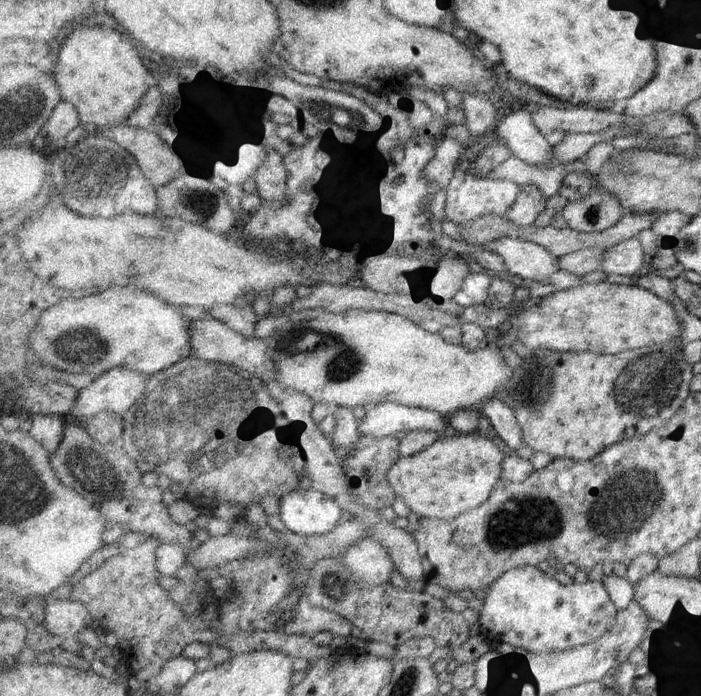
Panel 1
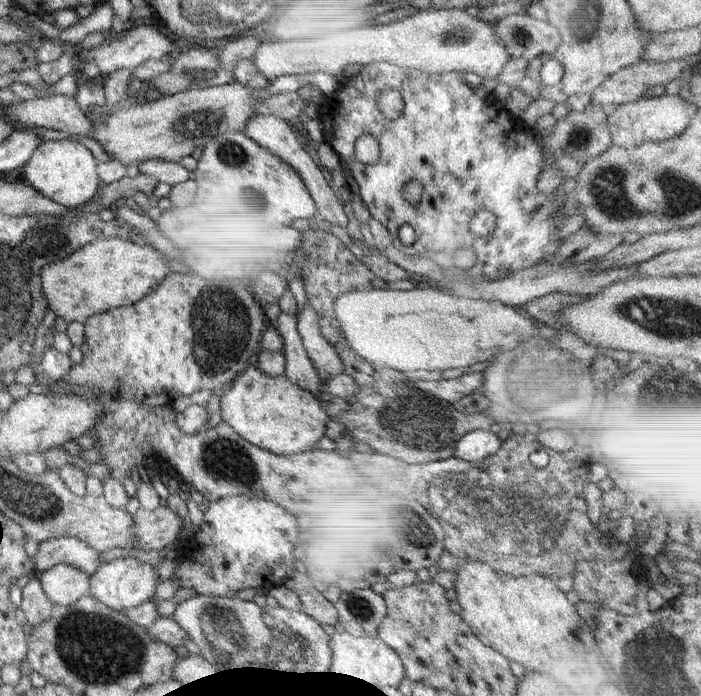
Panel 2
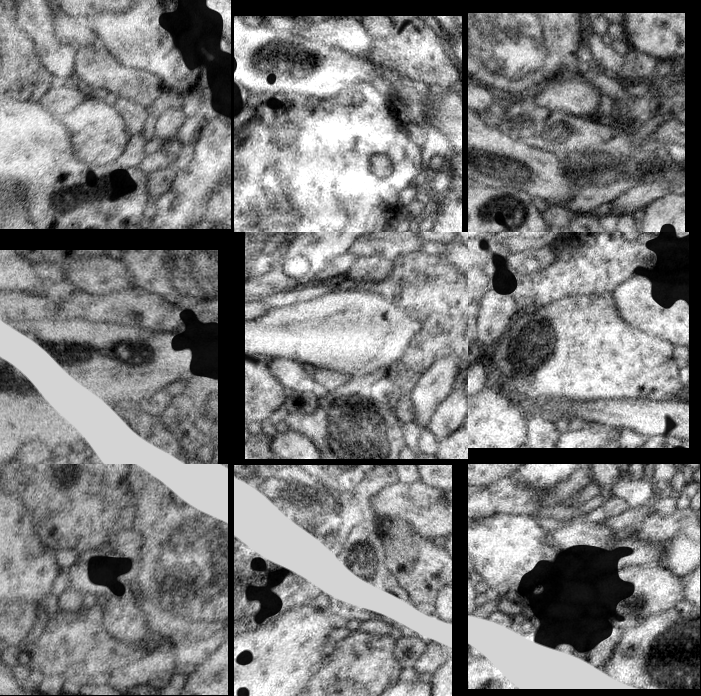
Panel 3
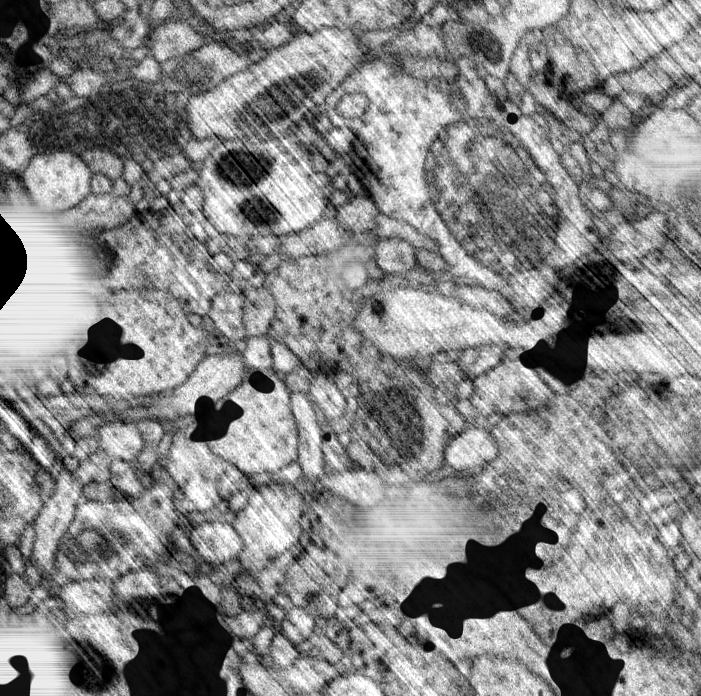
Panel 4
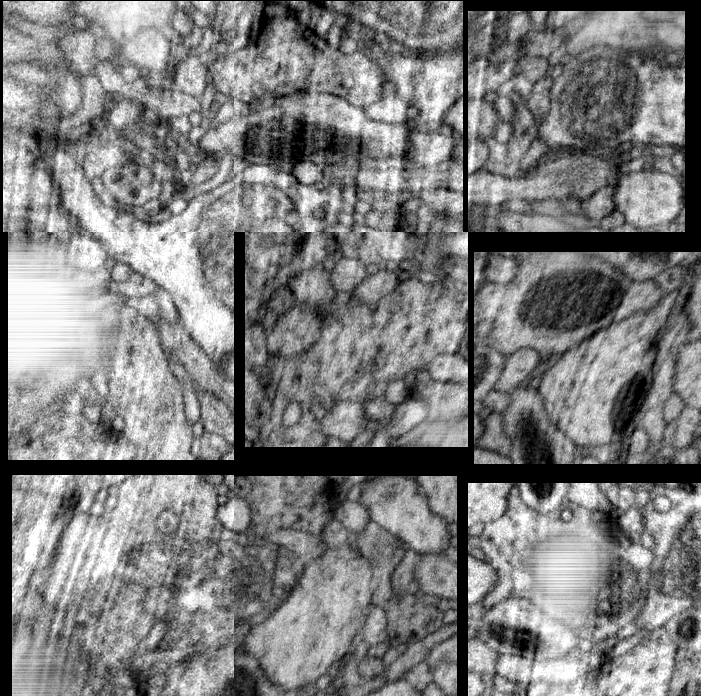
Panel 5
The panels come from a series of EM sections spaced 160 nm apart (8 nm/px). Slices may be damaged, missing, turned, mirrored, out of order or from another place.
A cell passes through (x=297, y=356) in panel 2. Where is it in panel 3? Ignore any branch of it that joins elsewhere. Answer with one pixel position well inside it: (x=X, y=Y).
(x=450, y=417)

